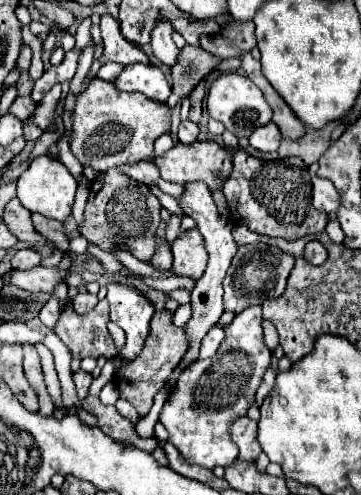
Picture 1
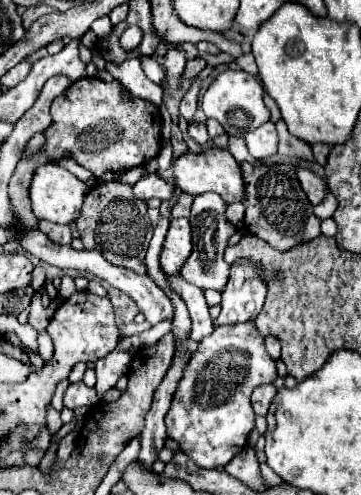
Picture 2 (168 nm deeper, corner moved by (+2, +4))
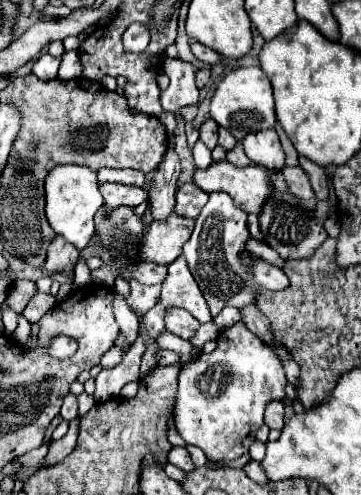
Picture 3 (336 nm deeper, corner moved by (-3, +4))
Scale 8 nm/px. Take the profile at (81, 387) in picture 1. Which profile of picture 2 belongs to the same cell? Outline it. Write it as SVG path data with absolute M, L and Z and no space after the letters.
M84 382L70 384L64 392L64 408L78 408L78 406L94 406L98 402L96 390L84 386Z

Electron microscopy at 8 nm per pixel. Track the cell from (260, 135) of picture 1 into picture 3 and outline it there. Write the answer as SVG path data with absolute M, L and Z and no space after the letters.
M273 128L247 134L241 142L243 142L245 154L255 164L271 168L271 170L281 170L285 166L285 156L279 144L279 136Z

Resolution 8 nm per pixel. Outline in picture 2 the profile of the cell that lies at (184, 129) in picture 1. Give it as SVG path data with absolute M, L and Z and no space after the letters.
M204 122L190 124L190 126L188 126L188 134L190 134L190 136L196 140L196 142L200 142L200 144L206 144L206 142L210 140L208 130L206 130L206 124L204 124Z

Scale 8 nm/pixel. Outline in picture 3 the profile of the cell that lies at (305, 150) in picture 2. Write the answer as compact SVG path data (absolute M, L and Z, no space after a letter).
M299 156L299 166L309 174L311 186L313 186L313 190L315 190L317 200L325 200L327 194L329 194L329 190L327 190L327 172L325 172L325 168L321 168L319 164L311 162L311 160L305 158L305 156Z

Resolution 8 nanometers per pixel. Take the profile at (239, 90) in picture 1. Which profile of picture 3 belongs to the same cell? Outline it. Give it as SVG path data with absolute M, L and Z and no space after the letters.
M249 66L249 68L237 68L231 70L223 80L219 82L211 104L209 104L209 114L211 118L227 128L237 140L243 140L247 134L255 130L267 130L273 128L275 124L275 104L273 104L273 90L271 82L267 80L265 72L259 66Z

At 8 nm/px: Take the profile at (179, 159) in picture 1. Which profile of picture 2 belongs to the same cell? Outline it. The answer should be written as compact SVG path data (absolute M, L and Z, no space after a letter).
M206 148L202 154L192 154L186 152L180 158L174 160L174 180L176 186L182 188L182 192L188 194L206 194L206 192L216 192L220 194L228 204L240 202L244 196L244 180L240 172L240 164L234 160L234 156L228 150L220 148Z

